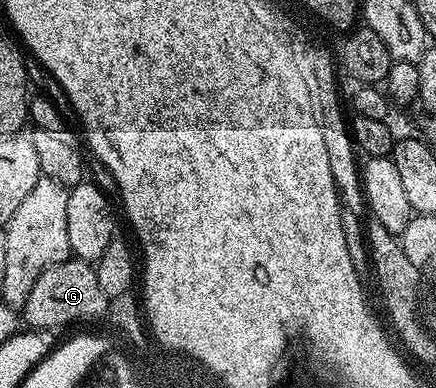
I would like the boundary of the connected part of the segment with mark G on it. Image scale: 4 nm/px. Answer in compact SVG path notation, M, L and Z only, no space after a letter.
M72 256L61 264L48 266L45 272L41 272L41 276L37 276L37 284L33 284L33 292L29 292L29 300L25 300L21 314L28 327L38 328L44 332L55 332L58 326L67 326L70 322L91 322L94 318L101 317L106 310L108 313L109 299L105 296L105 292L101 292L101 284L97 284L94 265Z

